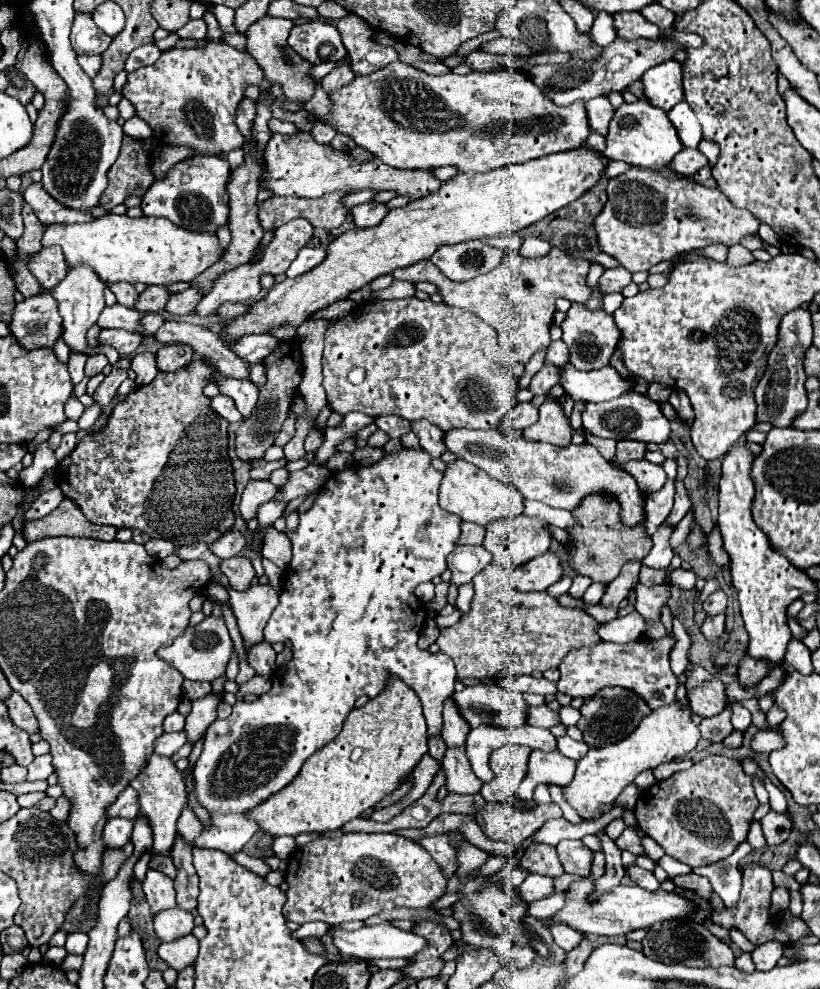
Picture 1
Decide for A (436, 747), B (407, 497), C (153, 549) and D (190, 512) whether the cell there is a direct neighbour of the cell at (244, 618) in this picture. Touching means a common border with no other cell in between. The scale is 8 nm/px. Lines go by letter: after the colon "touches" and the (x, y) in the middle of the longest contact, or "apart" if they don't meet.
A: apart
B: touches (271, 614)
C: apart
D: apart

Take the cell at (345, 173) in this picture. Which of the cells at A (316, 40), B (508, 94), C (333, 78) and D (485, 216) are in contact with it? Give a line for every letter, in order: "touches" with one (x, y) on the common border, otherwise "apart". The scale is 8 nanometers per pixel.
A: apart
B: touches (397, 168)
C: apart
D: touches (428, 193)

